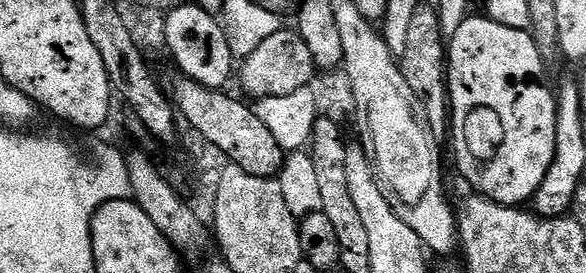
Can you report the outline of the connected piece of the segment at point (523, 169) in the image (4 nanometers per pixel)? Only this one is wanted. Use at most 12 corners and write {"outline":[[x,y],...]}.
{"outline":[[470,17],[447,43],[453,155],[525,205],[555,157],[532,34]]}

